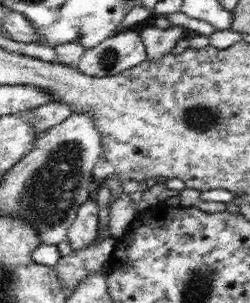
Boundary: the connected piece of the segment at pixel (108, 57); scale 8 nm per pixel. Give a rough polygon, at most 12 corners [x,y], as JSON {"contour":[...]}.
{"contour":[[133,29],[93,49],[76,68],[105,77],[134,69],[148,59]]}

